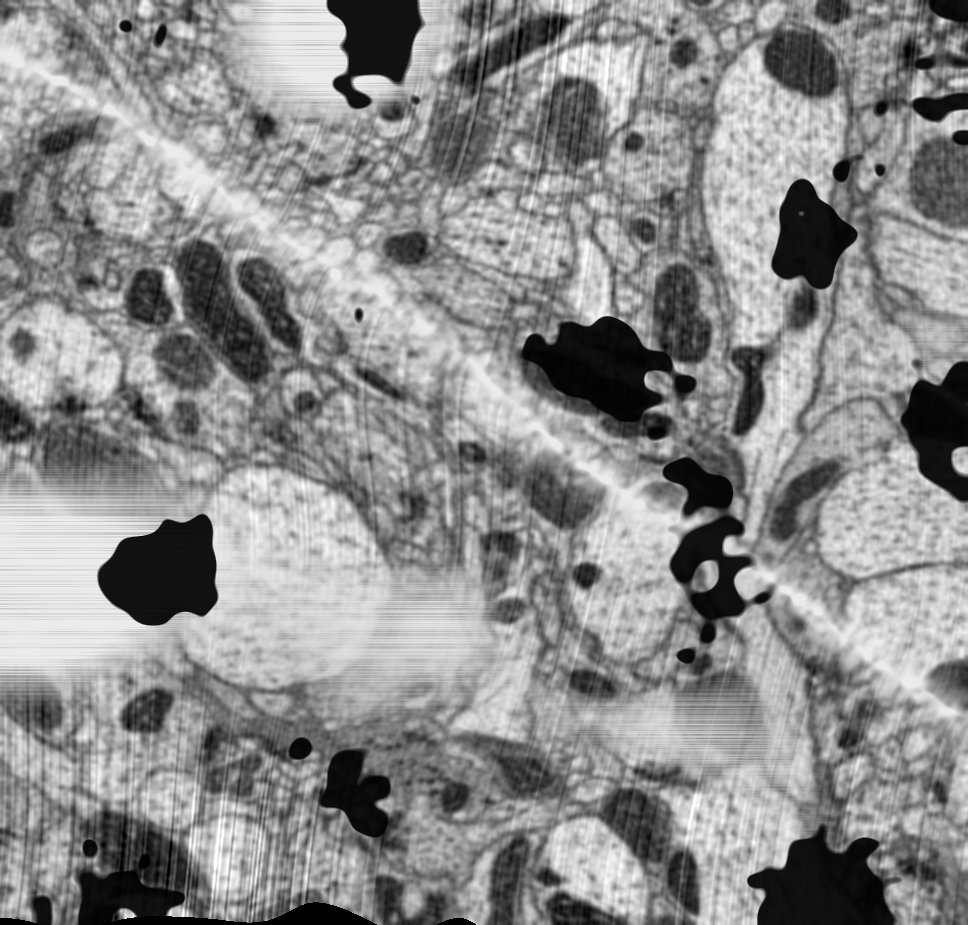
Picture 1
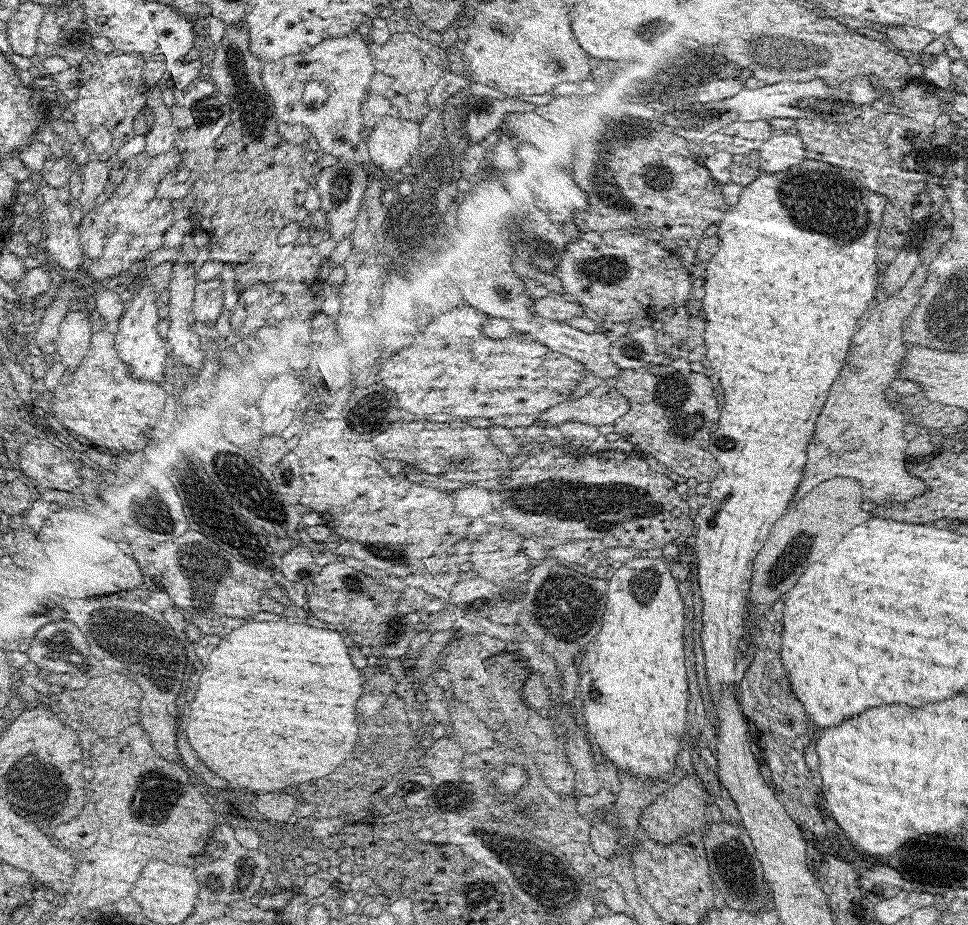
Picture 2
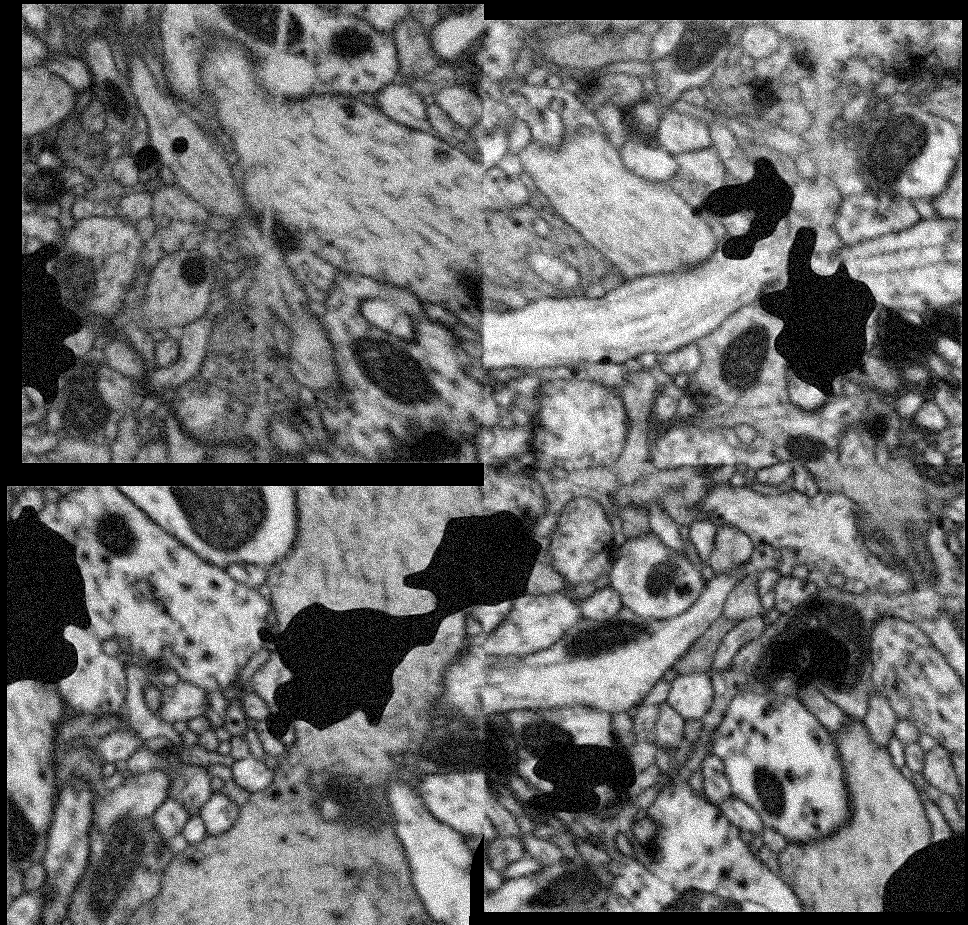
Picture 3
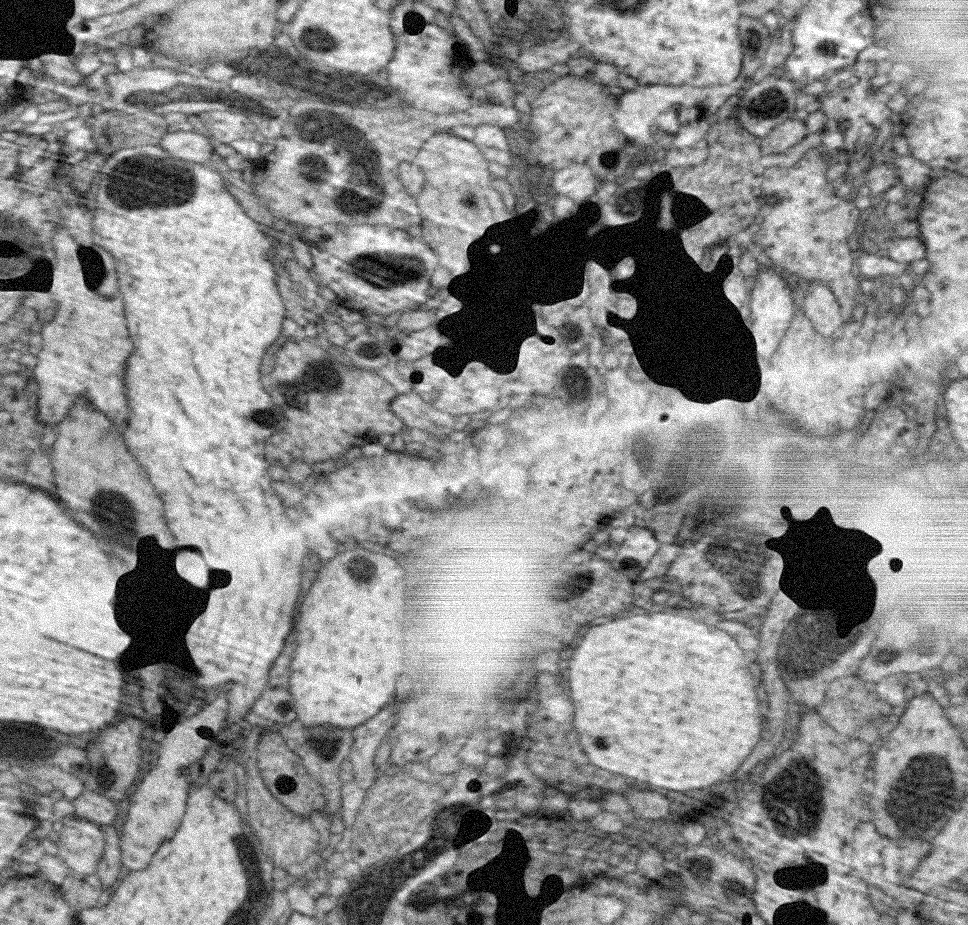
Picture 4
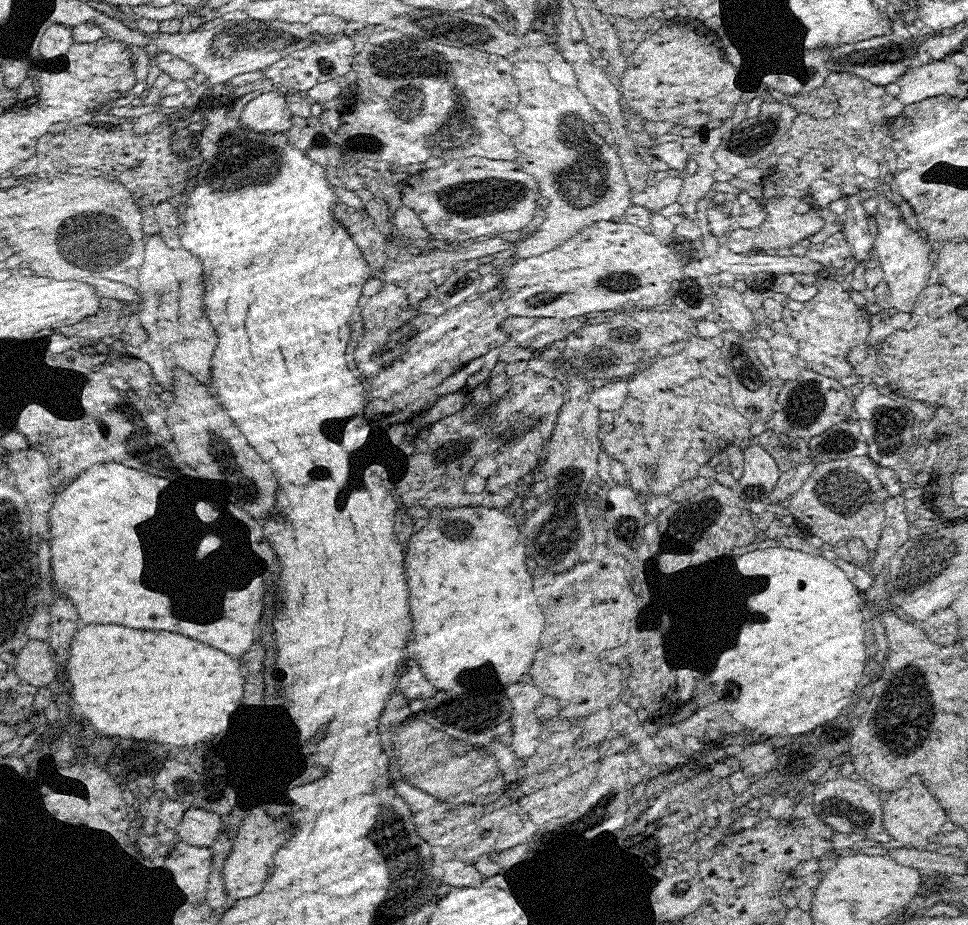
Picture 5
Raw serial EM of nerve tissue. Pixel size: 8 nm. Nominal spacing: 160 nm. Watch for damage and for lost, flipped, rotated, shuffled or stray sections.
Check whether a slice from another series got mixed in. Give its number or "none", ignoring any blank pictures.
3

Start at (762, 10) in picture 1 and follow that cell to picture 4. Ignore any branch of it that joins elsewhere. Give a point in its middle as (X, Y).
(190, 146)

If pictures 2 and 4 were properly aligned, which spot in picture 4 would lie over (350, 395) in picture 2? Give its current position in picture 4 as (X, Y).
(588, 373)

